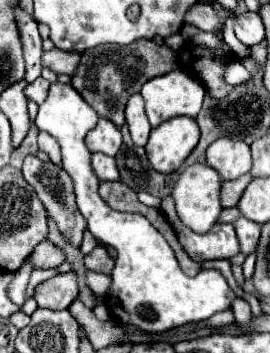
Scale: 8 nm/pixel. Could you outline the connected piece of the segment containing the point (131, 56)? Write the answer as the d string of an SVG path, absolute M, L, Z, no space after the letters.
M137 39L125 47L111 47L103 49L101 53L81 53L81 61L75 73L71 75L71 87L75 87L101 117L121 127L125 123L127 99L139 93L143 83L147 83L149 79L171 73L175 69L179 69L179 65L177 53L173 49L169 49L167 45L157 45L151 39Z

